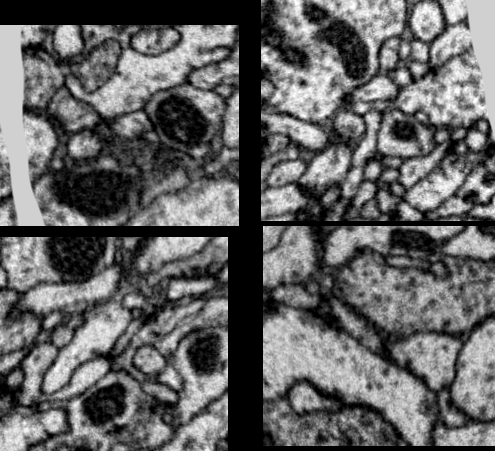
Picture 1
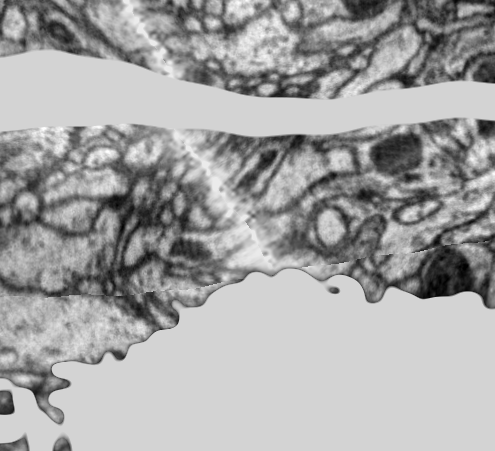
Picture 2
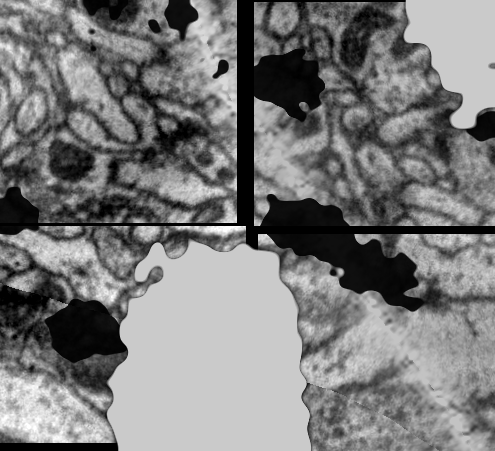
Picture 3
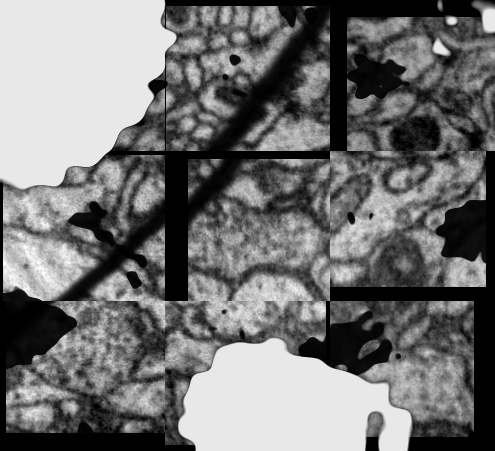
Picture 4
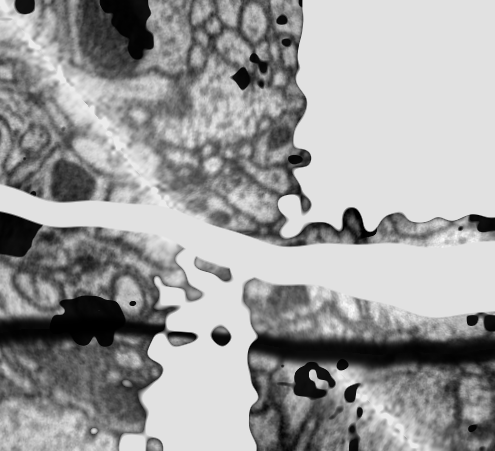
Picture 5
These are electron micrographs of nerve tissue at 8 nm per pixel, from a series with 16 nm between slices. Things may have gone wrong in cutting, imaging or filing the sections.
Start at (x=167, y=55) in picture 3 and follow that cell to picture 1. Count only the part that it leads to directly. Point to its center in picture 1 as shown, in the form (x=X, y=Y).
(x=471, y=87)

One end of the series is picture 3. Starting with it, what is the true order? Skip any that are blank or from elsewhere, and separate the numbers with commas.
3, 1, 5, 2, 4

